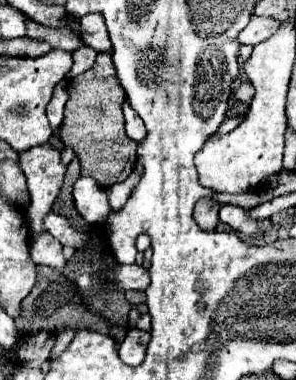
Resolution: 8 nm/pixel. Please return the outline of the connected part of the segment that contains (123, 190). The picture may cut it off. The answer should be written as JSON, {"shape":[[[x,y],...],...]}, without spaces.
{"shape":[[[131,171],[131,175],[125,181],[121,181],[121,183],[117,183],[117,185],[107,189],[111,211],[119,211],[127,203],[131,191],[137,187],[139,181],[141,181],[141,173],[139,171]]]}

